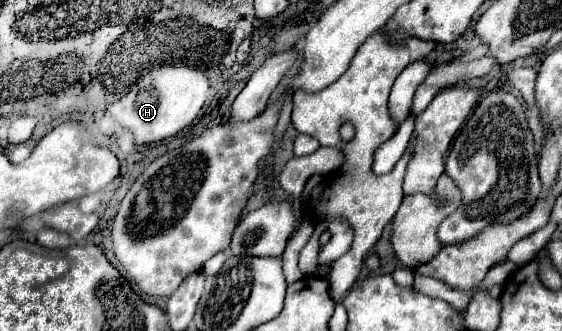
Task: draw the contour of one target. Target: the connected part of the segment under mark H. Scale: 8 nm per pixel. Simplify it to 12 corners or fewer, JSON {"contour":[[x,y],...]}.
{"contour":[[202,71],[146,73],[110,113],[138,145],[176,135],[208,97]]}

